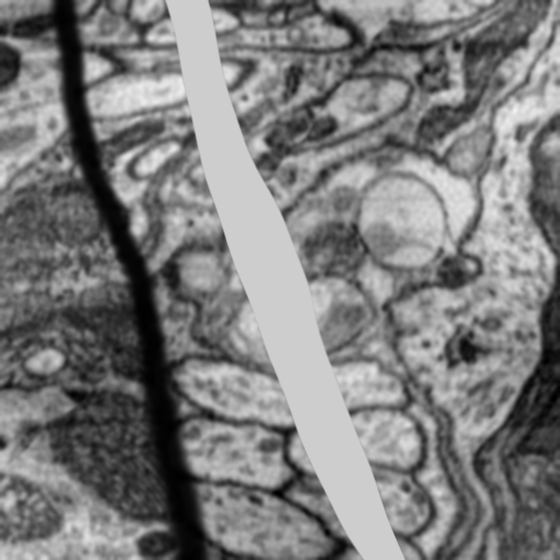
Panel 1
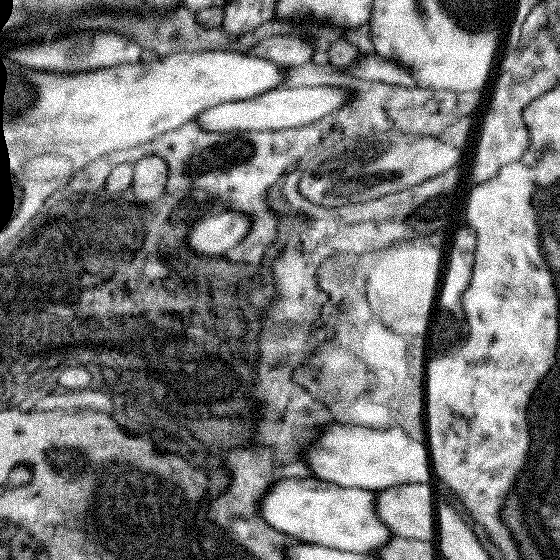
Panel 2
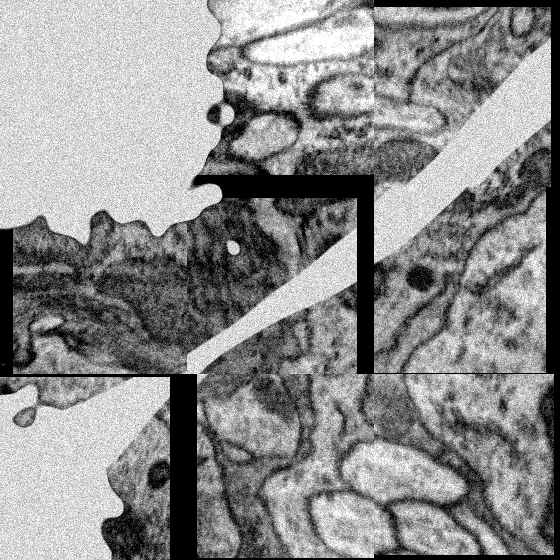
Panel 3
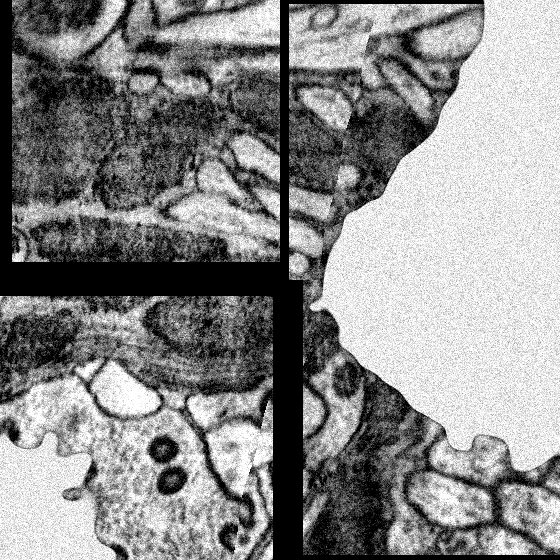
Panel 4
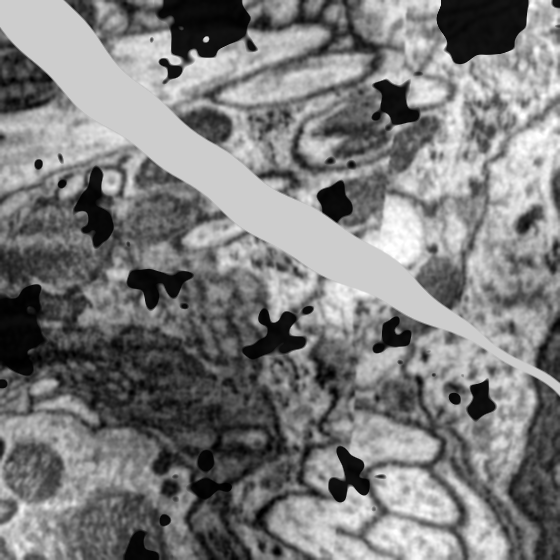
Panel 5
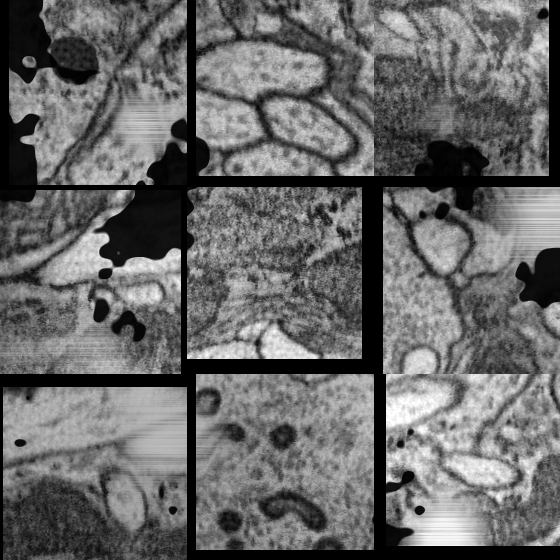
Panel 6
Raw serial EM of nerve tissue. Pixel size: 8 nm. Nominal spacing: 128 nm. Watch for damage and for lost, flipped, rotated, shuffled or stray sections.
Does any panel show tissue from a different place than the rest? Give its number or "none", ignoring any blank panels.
none

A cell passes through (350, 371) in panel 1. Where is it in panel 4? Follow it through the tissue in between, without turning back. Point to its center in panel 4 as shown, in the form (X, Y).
(487, 456)

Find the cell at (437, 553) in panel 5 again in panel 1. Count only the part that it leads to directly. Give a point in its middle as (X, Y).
(399, 505)

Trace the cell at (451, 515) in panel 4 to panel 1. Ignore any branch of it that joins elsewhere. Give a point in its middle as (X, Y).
(210, 449)

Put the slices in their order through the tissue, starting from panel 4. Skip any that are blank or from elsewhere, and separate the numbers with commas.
4, 6, 3, 5, 2, 1

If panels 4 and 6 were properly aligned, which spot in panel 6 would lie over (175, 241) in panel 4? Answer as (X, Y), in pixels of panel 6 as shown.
(326, 234)

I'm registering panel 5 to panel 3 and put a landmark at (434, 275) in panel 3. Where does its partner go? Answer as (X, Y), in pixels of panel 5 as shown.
(455, 230)

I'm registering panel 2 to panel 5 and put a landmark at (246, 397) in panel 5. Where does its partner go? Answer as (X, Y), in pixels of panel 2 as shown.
(294, 389)

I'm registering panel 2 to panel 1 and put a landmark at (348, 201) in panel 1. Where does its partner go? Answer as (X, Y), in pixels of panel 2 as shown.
(351, 268)

